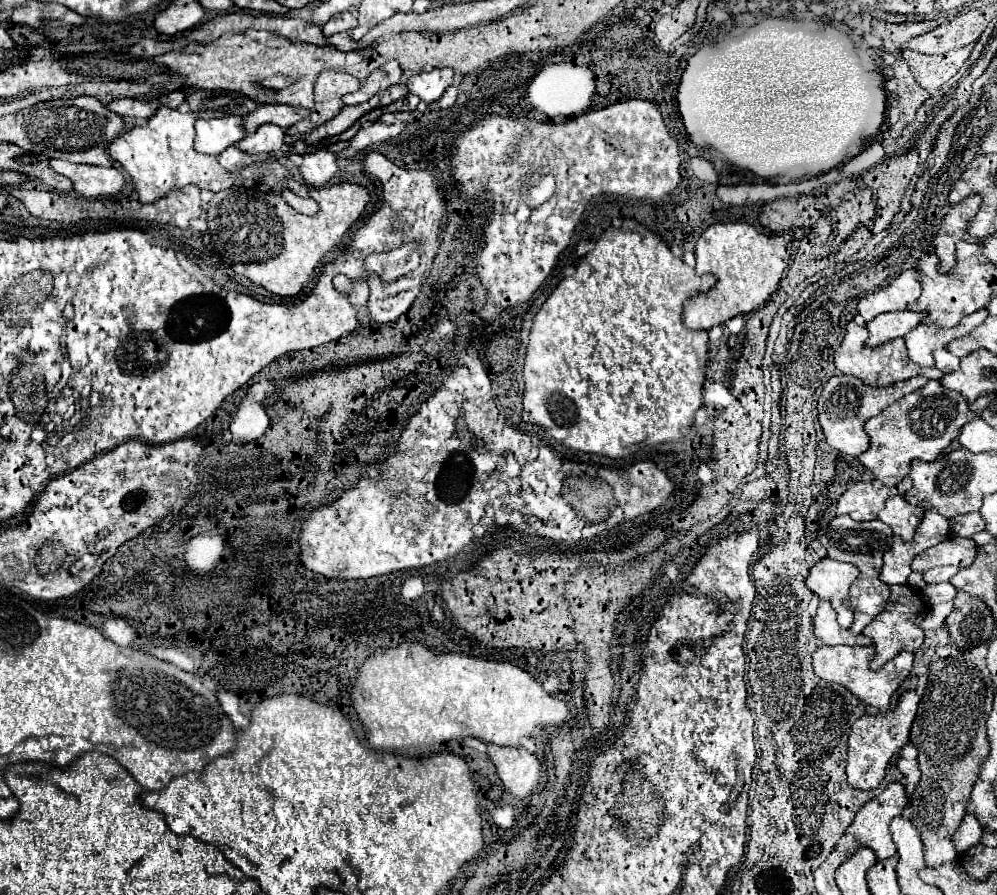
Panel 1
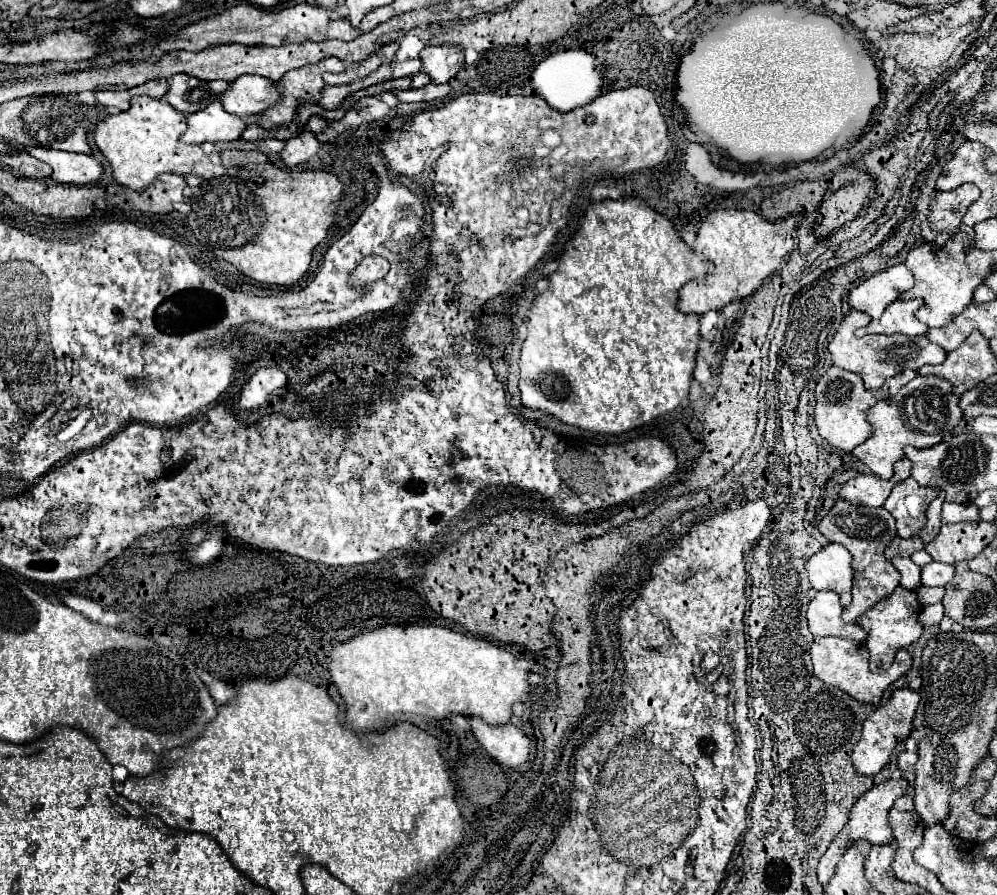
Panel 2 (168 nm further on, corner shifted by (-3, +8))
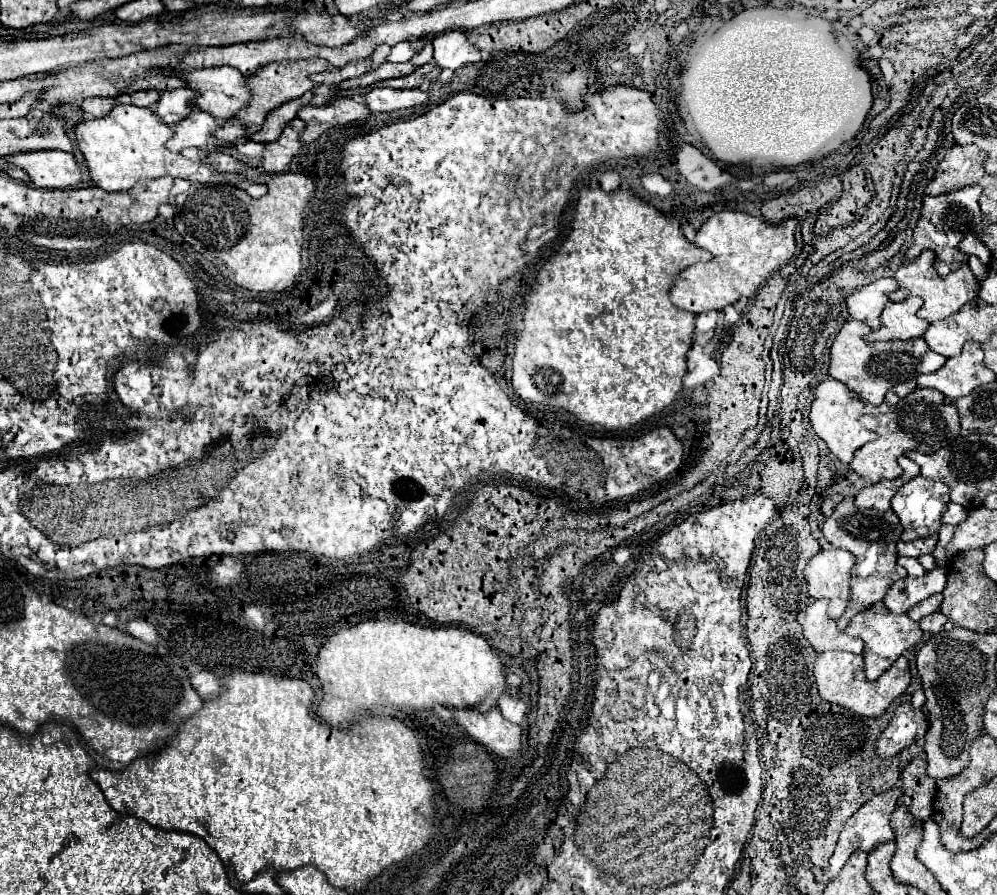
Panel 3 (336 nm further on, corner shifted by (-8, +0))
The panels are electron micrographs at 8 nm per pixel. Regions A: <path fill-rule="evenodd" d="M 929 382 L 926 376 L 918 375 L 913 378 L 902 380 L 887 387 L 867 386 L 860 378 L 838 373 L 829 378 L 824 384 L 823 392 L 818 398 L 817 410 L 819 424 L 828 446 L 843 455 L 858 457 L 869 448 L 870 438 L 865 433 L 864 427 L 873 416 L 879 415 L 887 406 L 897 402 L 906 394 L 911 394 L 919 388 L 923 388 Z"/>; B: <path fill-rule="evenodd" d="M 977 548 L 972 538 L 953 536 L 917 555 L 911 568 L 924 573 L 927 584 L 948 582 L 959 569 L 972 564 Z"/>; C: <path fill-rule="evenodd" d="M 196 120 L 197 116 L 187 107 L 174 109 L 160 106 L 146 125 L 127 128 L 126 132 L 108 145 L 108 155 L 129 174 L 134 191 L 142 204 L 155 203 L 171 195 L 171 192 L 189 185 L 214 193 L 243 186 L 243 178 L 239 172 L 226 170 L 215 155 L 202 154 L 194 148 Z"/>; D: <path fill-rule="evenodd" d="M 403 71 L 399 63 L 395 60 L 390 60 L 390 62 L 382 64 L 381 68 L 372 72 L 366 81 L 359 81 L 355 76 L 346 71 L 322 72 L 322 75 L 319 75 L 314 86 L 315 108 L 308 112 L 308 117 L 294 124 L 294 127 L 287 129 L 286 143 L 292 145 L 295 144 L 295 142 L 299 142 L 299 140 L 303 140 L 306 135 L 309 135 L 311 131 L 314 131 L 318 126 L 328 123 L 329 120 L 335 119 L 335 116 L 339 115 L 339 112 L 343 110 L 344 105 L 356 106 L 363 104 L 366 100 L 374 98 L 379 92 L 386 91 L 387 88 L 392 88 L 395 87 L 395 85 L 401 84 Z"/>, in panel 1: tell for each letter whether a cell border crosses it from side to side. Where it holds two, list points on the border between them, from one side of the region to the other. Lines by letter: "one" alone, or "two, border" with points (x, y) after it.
A: one
B: two, border (960, 568), (954, 565), (940, 565), (931, 567), (924, 573)
C: one
D: two, border (362, 81), (356, 91), (348, 92), (341, 98), (344, 104)

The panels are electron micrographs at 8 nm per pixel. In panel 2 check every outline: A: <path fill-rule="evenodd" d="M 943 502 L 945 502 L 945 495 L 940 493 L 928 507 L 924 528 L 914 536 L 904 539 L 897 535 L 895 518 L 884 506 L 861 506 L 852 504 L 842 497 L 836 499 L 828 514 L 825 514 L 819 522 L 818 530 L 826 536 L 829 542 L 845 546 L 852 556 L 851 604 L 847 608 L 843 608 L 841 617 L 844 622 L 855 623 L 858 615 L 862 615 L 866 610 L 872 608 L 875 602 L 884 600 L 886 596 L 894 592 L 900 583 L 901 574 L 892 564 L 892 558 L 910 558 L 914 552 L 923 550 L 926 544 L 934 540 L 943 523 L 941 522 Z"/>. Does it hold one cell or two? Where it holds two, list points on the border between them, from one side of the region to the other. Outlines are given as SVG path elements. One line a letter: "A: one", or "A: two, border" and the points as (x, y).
A: two, border (897, 535), (884, 551), (885, 557), (890, 561)

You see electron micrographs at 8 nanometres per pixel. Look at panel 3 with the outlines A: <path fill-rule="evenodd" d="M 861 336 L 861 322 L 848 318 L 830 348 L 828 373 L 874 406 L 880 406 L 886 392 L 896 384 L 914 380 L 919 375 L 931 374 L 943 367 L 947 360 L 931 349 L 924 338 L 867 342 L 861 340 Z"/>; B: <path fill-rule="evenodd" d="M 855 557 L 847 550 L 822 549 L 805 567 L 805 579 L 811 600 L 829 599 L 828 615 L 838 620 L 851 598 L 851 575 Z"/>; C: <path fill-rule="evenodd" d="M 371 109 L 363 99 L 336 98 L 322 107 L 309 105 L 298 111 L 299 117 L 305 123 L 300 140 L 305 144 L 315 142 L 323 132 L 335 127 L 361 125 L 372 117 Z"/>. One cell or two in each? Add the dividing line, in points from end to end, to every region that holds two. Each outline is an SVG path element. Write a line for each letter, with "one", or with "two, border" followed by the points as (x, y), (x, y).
A: one
B: one
C: one

